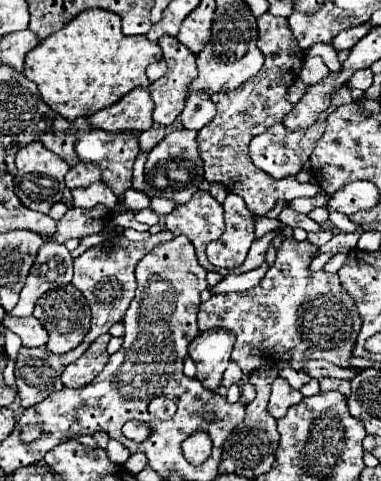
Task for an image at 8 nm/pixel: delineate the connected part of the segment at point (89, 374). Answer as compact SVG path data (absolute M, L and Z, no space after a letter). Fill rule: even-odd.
M109 334L99 336L95 342L89 344L89 348L83 352L81 358L71 362L63 370L61 380L67 388L81 388L81 386L85 386L97 378L97 374L103 370L103 366L109 360L109 354L107 354L109 338L111 338Z

